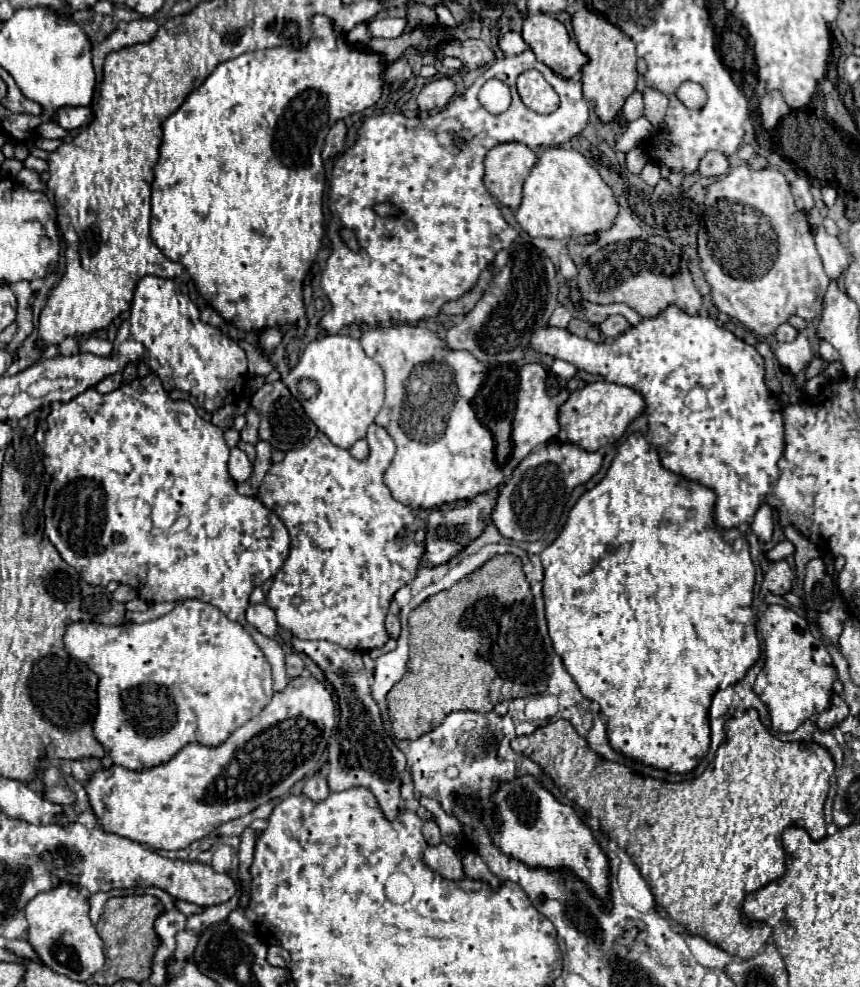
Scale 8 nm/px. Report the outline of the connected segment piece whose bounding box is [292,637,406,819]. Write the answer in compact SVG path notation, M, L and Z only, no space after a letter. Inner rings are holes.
M292 637L292 647L298 653L306 653L324 673L326 681L332 685L334 695L340 707L340 723L338 723L338 745L340 751L330 757L328 785L330 791L346 791L350 787L366 787L374 793L380 809L388 819L396 819L398 803L400 803L400 783L406 767L404 753L396 747L392 737L388 735L380 707L376 705L370 685L372 673L364 669L362 653L348 651L330 641L300 641Z

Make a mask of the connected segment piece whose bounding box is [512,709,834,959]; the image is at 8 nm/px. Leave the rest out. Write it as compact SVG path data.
M746 709L740 717L726 721L726 743L718 747L714 761L706 771L682 783L668 783L634 773L628 765L600 759L588 747L588 741L576 733L570 721L558 719L538 727L532 735L516 737L512 749L536 761L546 775L590 817L598 817L610 839L626 849L638 865L642 877L652 887L656 905L662 907L674 921L682 923L690 933L704 937L716 947L750 959L772 935L766 923L750 921L742 911L742 901L748 893L768 885L786 871L786 855L782 849L782 831L788 825L806 827L808 835L820 841L826 835L824 801L828 781L834 773L832 753L810 741L780 741L762 725L756 709Z

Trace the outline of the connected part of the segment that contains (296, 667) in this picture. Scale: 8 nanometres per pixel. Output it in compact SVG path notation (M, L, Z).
M298 653L286 655L286 671L288 671L288 677L290 677L290 679L304 675L304 661L300 659Z

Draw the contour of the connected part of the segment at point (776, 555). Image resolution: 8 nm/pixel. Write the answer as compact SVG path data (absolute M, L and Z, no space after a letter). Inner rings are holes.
M782 541L782 543L778 543L774 549L770 549L768 551L768 557L770 559L784 559L784 557L790 557L794 553L794 547L792 547L792 543L790 541Z

